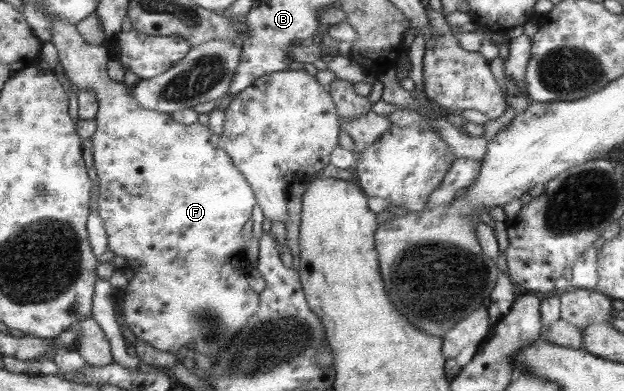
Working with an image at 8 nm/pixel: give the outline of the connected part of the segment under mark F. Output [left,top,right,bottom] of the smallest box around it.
[51,17,260,358]

